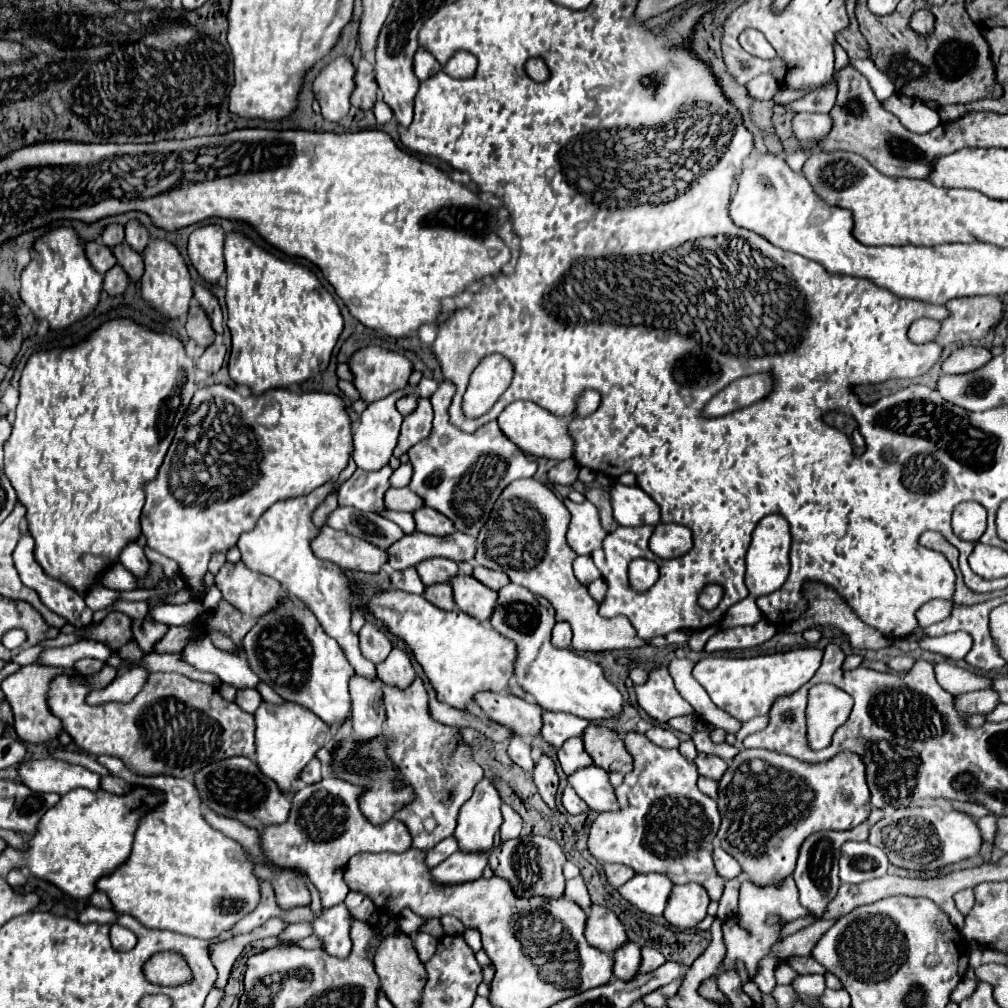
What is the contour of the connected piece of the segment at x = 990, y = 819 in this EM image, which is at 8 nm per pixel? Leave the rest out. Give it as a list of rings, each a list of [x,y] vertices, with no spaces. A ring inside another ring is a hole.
[[[984,816],[984,818],[980,818],[978,820],[978,828],[980,828],[980,832],[982,832],[982,840],[984,842],[988,842],[988,844],[992,844],[994,842],[994,834],[998,832],[996,830],[996,816]]]

